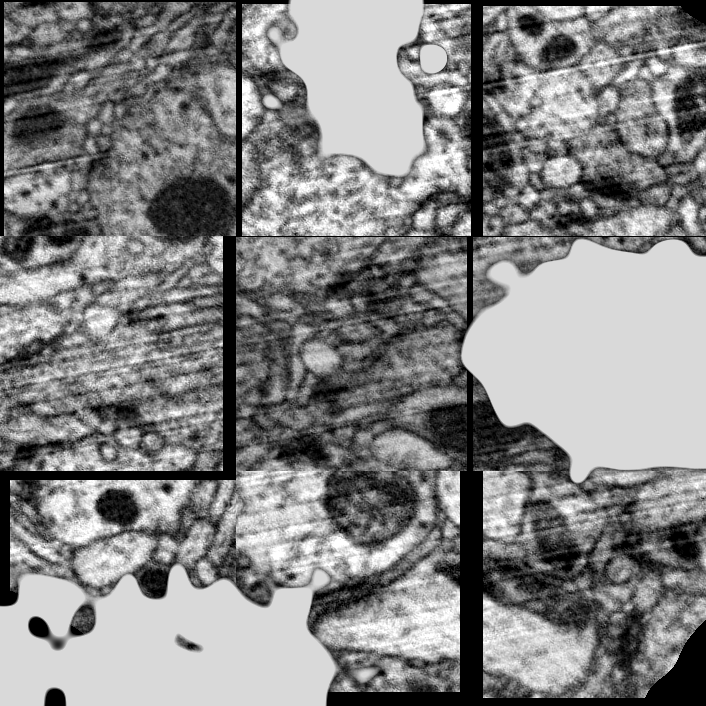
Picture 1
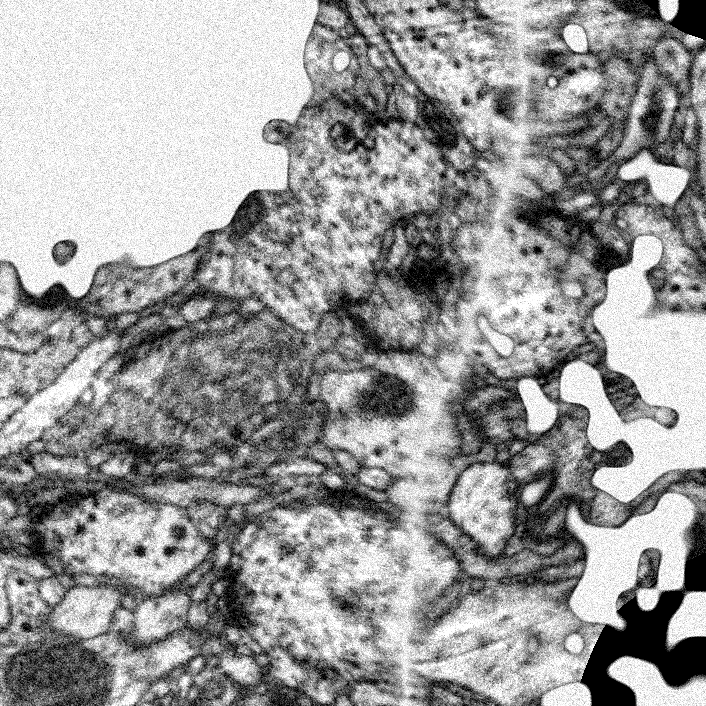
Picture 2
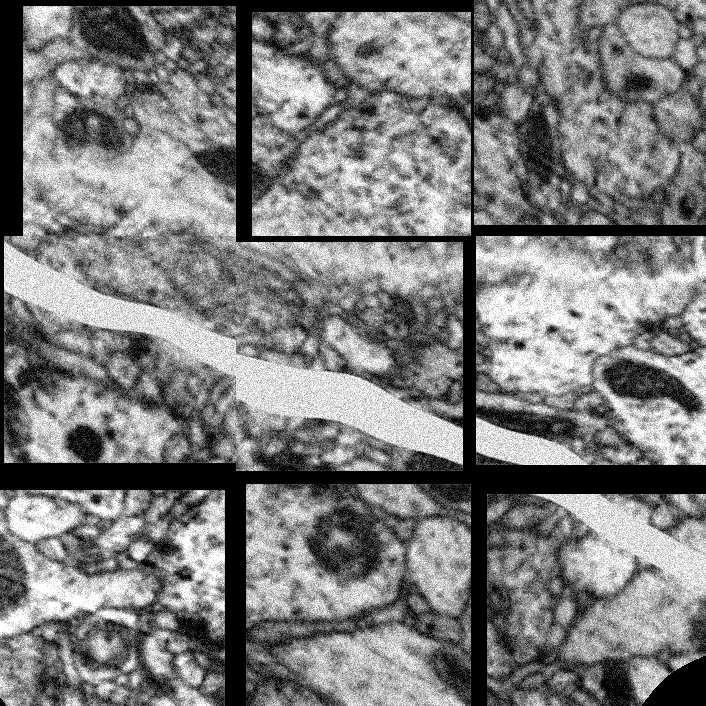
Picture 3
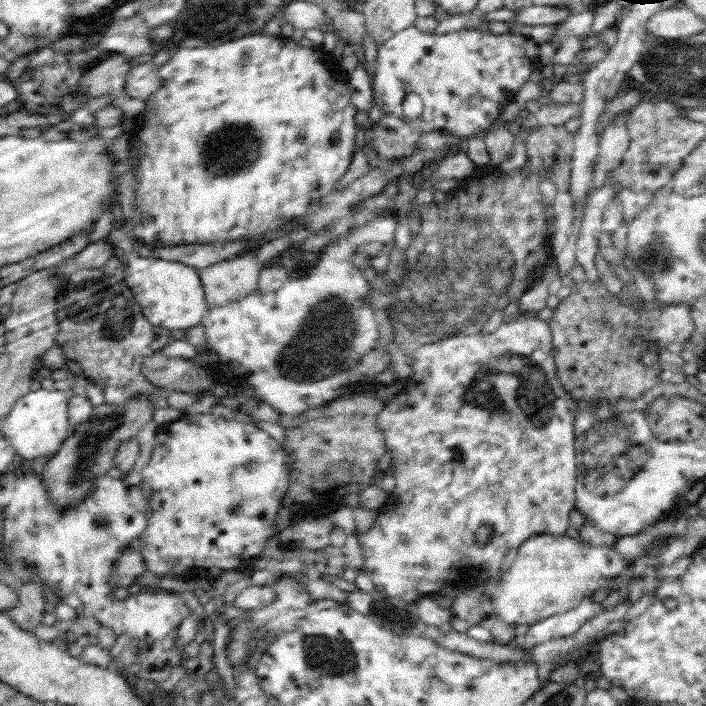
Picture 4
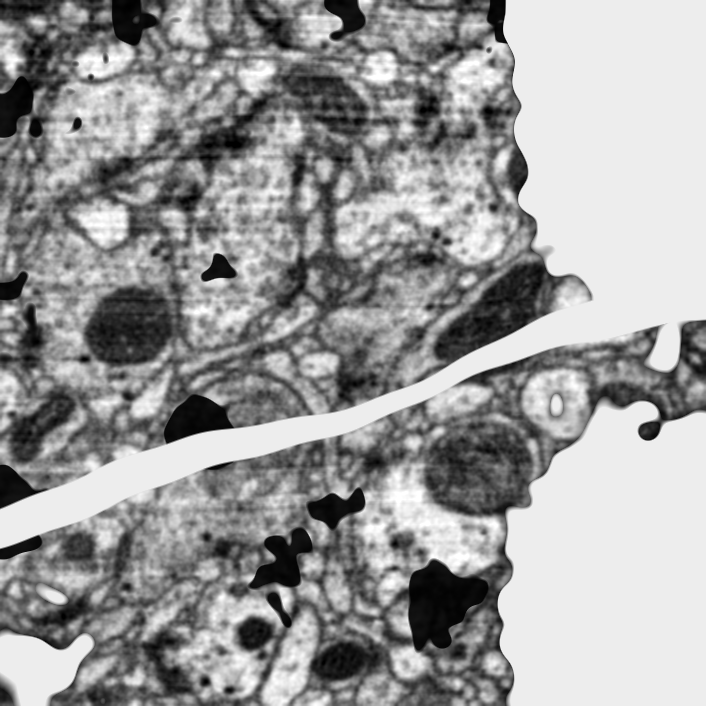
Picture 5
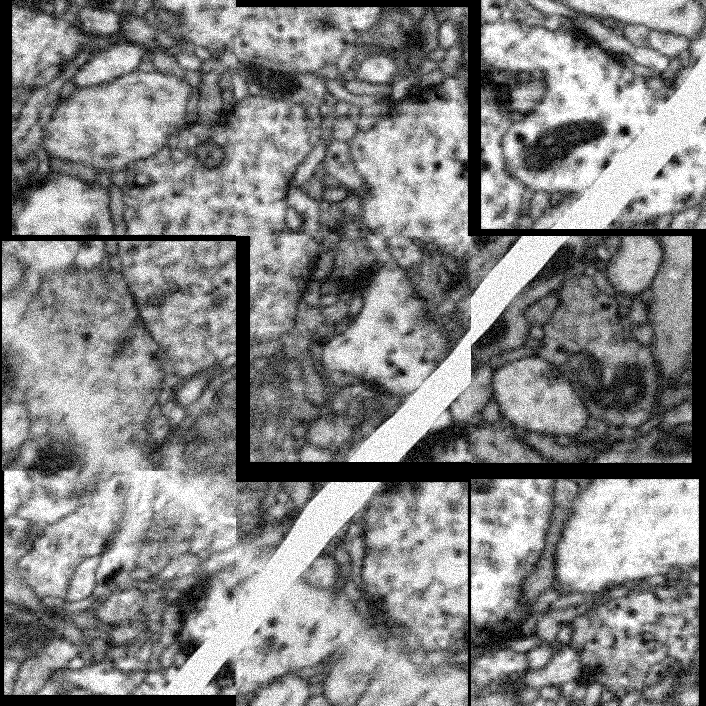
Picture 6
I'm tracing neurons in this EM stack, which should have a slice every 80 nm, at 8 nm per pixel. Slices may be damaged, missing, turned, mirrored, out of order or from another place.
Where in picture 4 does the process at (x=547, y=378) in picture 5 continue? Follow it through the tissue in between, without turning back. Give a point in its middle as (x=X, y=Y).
(x=170, y=294)

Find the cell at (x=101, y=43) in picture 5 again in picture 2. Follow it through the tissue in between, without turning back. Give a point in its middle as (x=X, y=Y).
(x=331, y=15)

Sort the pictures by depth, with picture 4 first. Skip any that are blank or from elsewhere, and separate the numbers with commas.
4, 2, 6, 3, 1, 5

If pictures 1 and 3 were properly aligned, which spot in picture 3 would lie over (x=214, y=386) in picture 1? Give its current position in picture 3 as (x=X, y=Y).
(x=237, y=318)

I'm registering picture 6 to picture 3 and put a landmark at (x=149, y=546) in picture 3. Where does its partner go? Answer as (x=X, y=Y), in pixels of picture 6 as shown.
(x=363, y=618)

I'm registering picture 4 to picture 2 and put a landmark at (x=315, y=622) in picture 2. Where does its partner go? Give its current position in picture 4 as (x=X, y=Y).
(x=248, y=105)

